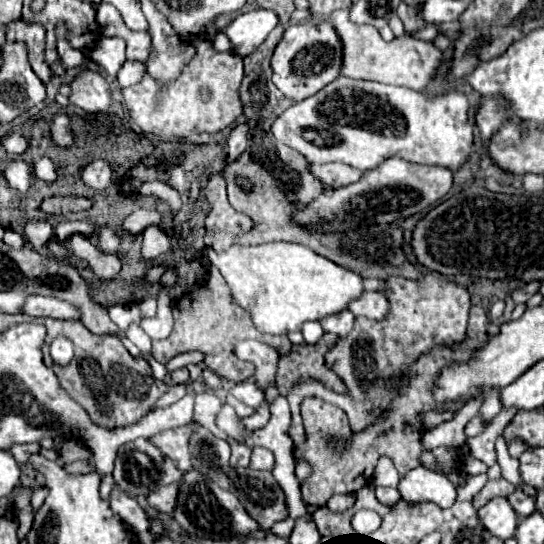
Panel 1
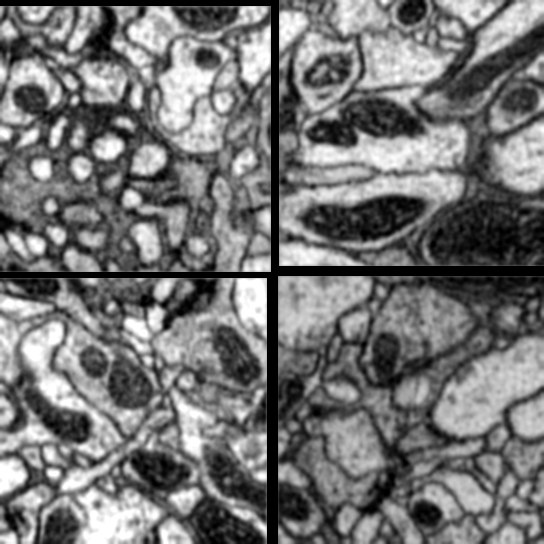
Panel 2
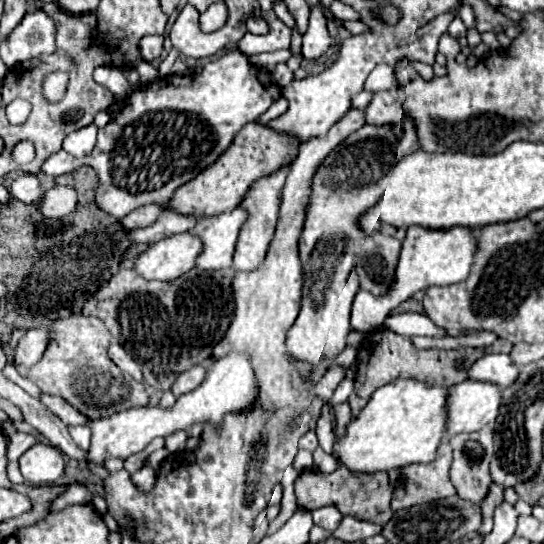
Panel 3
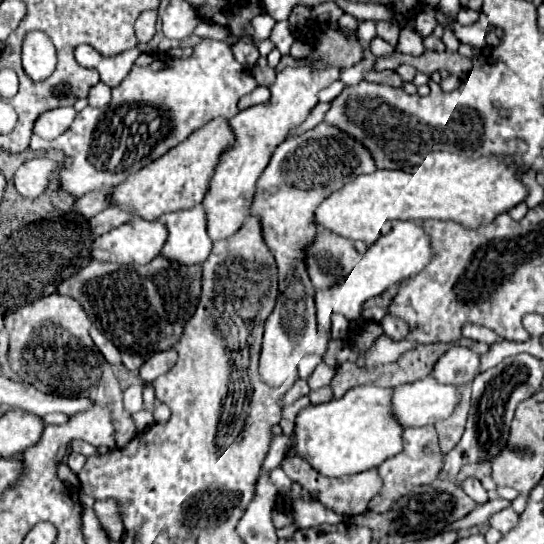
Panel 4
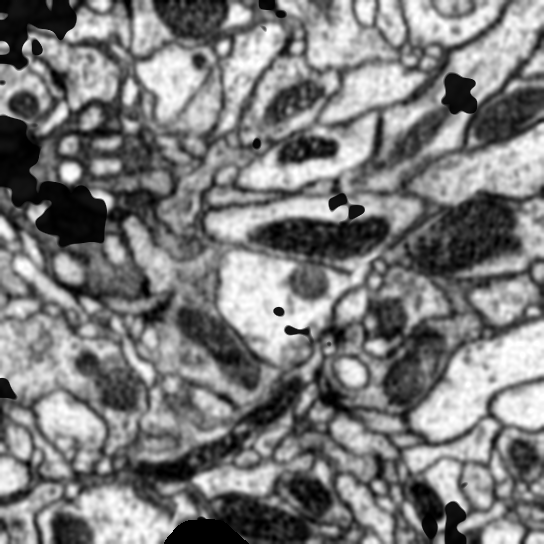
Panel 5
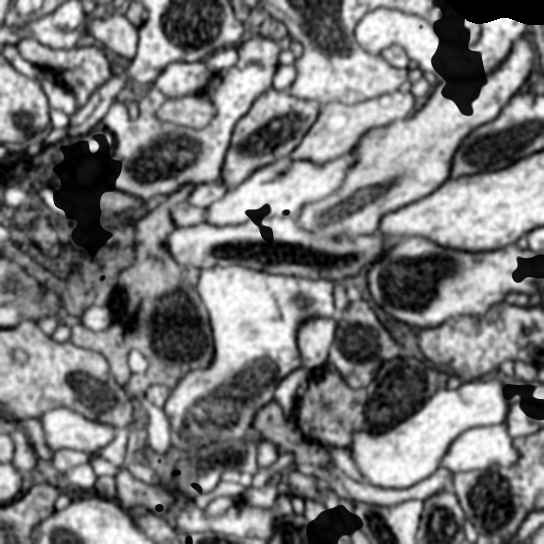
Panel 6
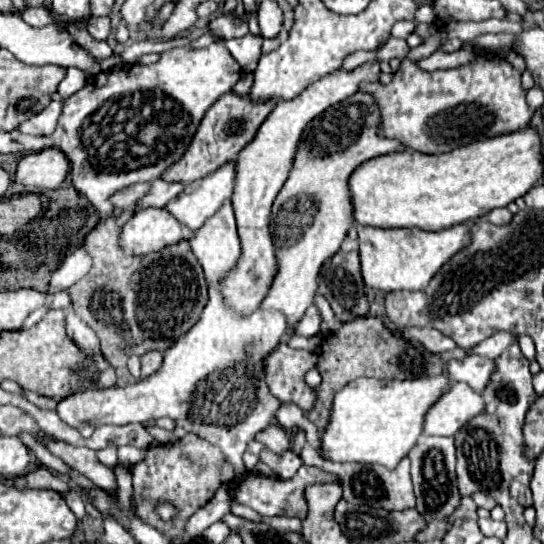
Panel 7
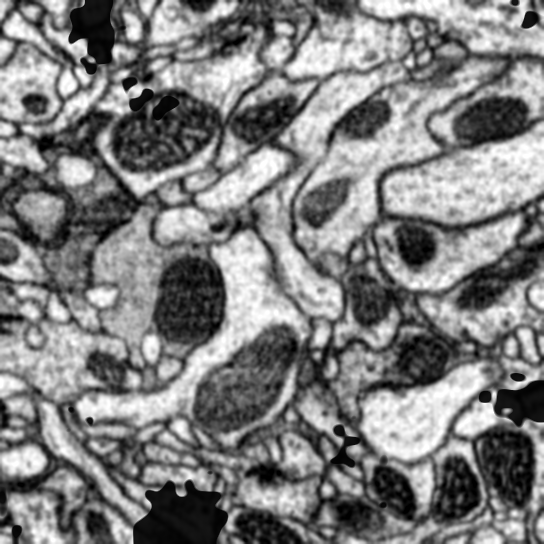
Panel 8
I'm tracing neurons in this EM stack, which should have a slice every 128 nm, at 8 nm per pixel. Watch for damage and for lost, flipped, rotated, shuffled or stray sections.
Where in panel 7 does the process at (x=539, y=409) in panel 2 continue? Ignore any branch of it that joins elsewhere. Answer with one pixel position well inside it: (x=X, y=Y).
(x=445, y=418)

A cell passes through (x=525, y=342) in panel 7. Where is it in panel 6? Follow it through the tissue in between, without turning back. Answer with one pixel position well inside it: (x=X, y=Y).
(x=526, y=373)

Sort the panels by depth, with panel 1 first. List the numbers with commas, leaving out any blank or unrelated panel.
1, 2, 5, 6, 8, 7, 3, 4

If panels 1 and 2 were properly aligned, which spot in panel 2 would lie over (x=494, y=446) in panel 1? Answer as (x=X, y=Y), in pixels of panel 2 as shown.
(x=512, y=463)

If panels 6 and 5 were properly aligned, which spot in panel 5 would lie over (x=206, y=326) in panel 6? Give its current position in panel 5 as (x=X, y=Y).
(x=214, y=310)

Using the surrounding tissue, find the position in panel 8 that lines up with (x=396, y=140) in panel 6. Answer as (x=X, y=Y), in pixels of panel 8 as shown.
(x=406, y=107)

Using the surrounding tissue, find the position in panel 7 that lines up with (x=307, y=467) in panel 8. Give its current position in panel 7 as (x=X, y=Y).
(x=291, y=466)

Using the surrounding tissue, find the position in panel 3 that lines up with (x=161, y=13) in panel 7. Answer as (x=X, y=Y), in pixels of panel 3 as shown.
(x=204, y=31)

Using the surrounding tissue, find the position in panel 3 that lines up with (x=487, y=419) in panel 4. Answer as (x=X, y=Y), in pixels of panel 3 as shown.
(x=510, y=424)

